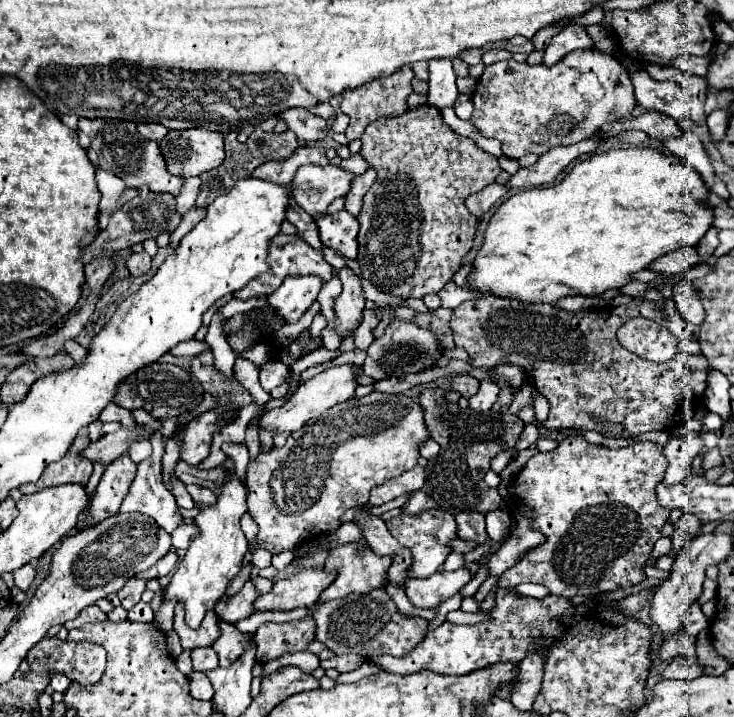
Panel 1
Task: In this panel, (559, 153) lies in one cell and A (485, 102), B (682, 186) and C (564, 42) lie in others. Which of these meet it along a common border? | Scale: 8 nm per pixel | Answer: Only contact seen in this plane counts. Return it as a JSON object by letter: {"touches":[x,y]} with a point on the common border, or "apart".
{"A":{"touches":[566,145]},"B":{"touches":[536,187]},"C":"apart"}

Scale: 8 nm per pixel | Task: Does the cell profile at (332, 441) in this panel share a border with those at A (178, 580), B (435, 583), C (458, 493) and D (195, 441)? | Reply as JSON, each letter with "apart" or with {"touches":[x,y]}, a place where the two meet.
{"A":{"touches":[246,498]},"B":"apart","C":{"touches":[423,418]},"D":"apart"}

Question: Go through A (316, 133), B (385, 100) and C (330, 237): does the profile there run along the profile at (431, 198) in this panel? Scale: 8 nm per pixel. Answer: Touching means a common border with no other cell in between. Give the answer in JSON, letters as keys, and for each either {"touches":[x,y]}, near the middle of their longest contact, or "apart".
{"A":"apart","B":{"touches":[380,118]},"C":{"touches":[357,237]}}

